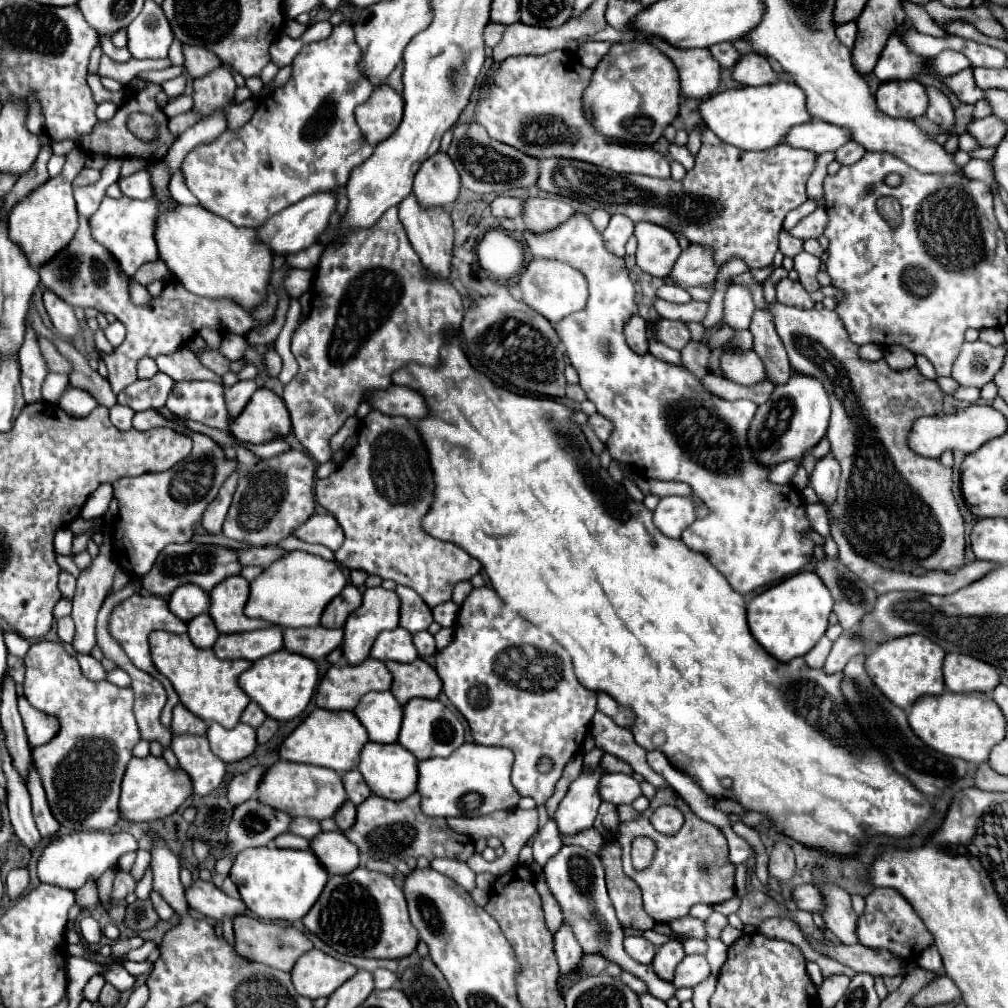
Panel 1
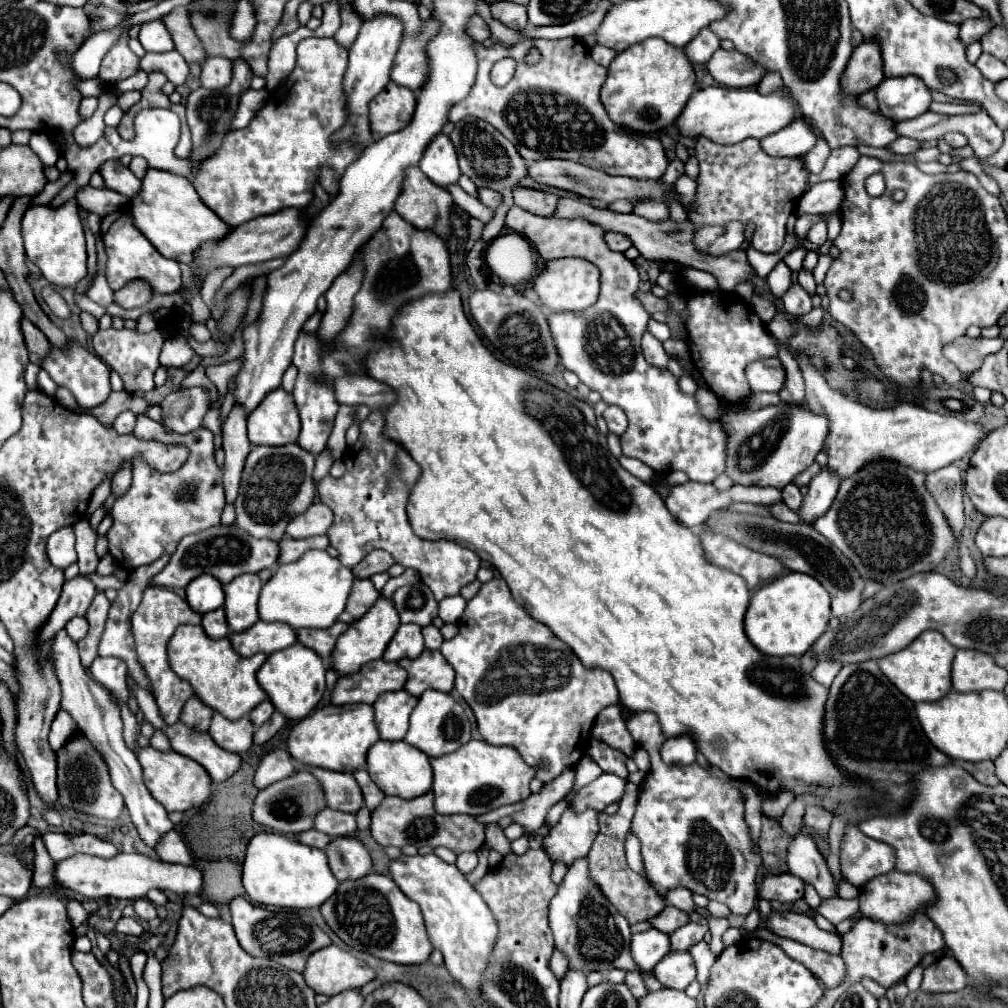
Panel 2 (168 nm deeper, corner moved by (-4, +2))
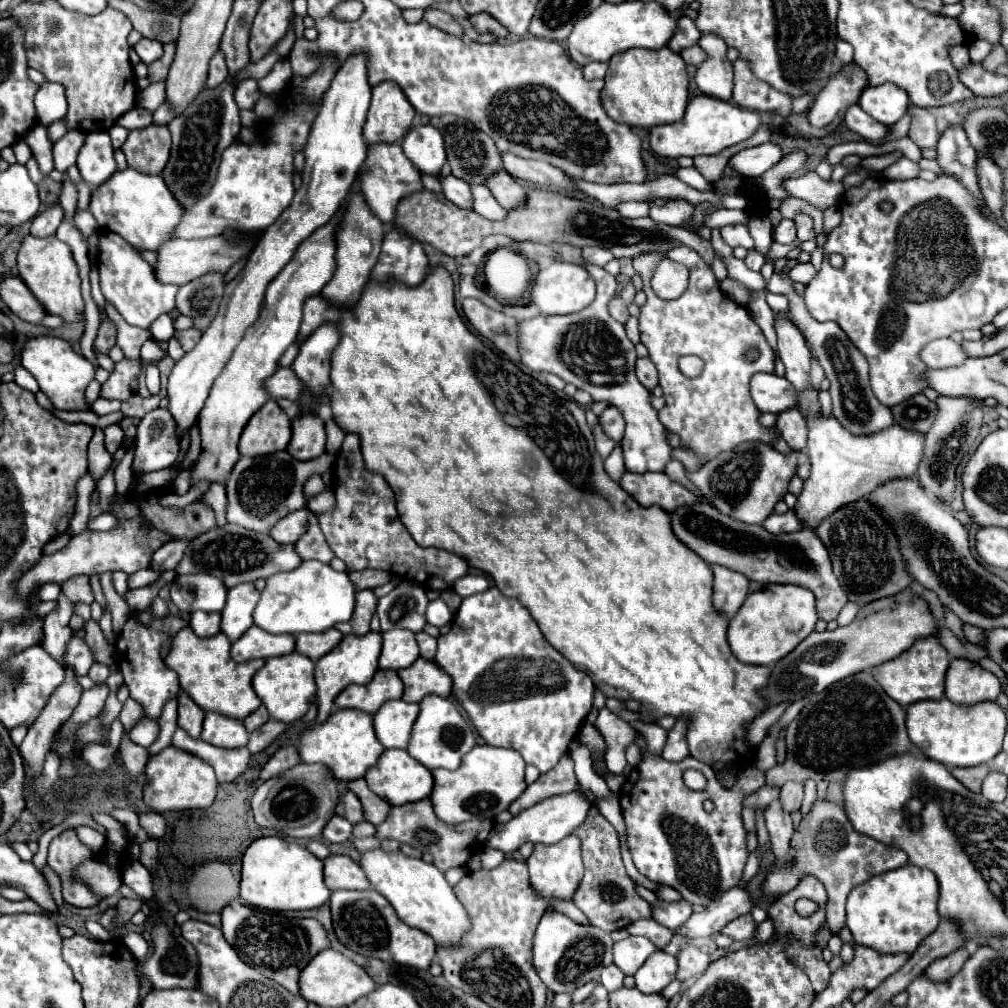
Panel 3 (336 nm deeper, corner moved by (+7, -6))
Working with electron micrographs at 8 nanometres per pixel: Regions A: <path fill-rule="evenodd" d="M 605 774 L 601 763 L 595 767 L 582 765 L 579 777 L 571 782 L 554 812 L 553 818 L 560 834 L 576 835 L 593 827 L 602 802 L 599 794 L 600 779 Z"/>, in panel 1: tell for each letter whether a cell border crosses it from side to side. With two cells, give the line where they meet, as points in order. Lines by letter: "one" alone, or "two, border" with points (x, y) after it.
A: one

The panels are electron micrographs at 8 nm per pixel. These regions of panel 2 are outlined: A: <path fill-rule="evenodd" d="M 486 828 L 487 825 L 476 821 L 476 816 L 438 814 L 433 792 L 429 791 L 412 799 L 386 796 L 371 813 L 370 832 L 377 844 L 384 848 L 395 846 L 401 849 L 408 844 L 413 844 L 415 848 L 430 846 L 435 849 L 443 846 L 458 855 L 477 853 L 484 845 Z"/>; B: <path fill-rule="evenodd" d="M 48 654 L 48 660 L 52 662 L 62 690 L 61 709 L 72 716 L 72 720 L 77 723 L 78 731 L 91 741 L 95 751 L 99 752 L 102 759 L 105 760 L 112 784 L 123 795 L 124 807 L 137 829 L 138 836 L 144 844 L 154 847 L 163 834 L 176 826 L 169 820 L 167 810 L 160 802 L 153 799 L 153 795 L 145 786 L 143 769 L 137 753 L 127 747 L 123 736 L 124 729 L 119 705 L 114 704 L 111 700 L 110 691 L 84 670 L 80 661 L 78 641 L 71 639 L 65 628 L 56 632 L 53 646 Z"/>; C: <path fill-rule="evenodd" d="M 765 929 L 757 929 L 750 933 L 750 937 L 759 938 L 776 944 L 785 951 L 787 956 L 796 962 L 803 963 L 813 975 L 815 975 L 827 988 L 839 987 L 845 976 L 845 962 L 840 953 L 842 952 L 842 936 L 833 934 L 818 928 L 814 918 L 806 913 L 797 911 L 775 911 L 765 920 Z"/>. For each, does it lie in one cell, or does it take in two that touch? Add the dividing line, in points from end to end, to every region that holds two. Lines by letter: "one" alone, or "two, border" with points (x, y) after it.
A: one
B: one
C: two, border (766, 930), (769, 929), (777, 935), (790, 937), (814, 949), (839, 955)

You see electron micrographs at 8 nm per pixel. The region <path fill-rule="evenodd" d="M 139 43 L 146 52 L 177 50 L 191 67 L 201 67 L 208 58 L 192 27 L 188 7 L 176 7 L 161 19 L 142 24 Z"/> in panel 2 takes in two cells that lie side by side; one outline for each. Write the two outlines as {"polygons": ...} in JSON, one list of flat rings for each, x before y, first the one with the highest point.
{"polygons":[[[176,7,161,18,167,31,172,36,174,50,183,55,183,59,191,67,201,67,203,61,208,58,205,48,196,36,195,29,192,27,188,7]],[[161,19,142,24,139,32,139,43,146,52,169,52,174,50,171,34]]]}

